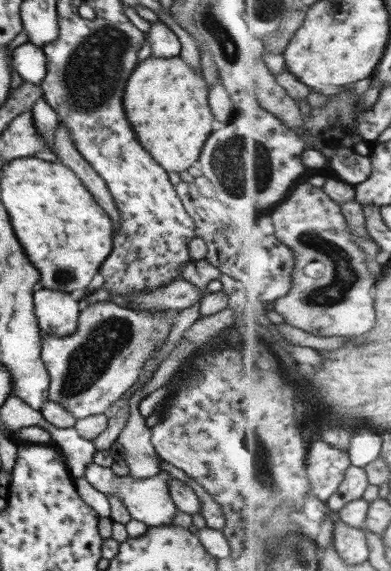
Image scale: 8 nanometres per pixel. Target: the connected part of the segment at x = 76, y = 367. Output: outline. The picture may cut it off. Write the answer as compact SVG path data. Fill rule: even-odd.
M110 300L85 304L85 309L78 314L75 333L67 337L41 334L40 358L49 377L48 399L70 411L74 421L88 415L105 413L115 400L137 382L143 364L151 358L153 348L167 340L179 312L170 310L167 317L161 317L146 311L123 309Z

